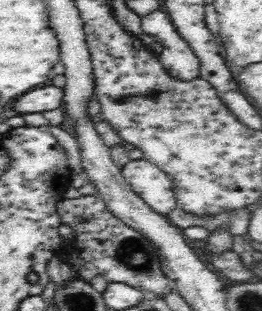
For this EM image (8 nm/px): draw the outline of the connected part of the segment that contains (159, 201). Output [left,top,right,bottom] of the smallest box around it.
[121,158,177,217]

